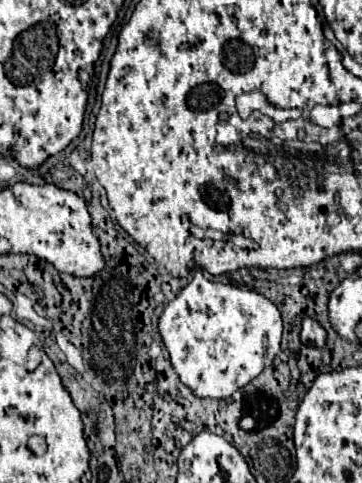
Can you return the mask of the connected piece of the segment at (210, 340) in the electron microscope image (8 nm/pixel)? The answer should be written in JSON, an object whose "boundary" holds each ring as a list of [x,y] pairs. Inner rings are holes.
{"boundary":[[[195,270],[193,280],[181,290],[175,300],[165,306],[159,320],[163,344],[169,350],[171,364],[181,382],[187,384],[197,396],[213,398],[229,398],[235,390],[257,378],[277,356],[281,330],[281,314],[271,300],[253,290],[241,290],[233,284],[209,282],[207,278],[203,278],[201,270]]]}

